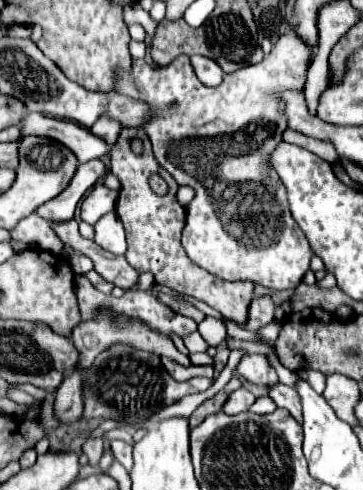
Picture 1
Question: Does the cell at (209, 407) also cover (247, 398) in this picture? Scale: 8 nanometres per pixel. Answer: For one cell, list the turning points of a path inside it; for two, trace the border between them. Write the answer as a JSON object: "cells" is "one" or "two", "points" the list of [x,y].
{"cells":"two","points":[[223,411],[224,404],[226,404],[226,402],[228,401],[230,394],[238,390],[238,388],[242,387]]}

